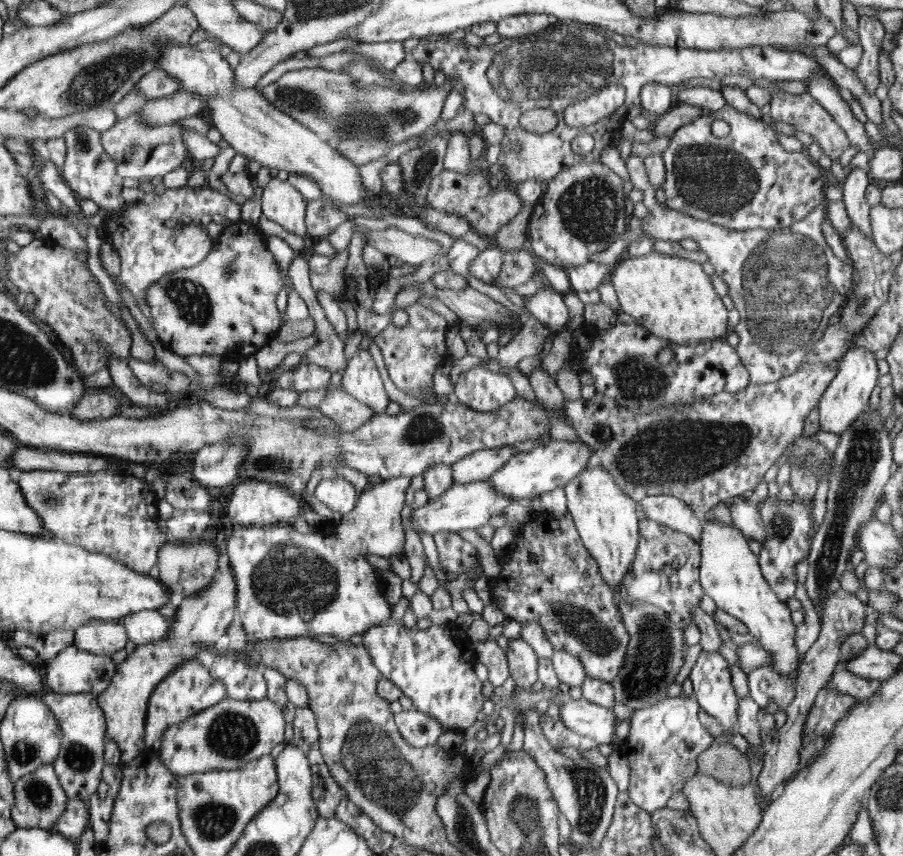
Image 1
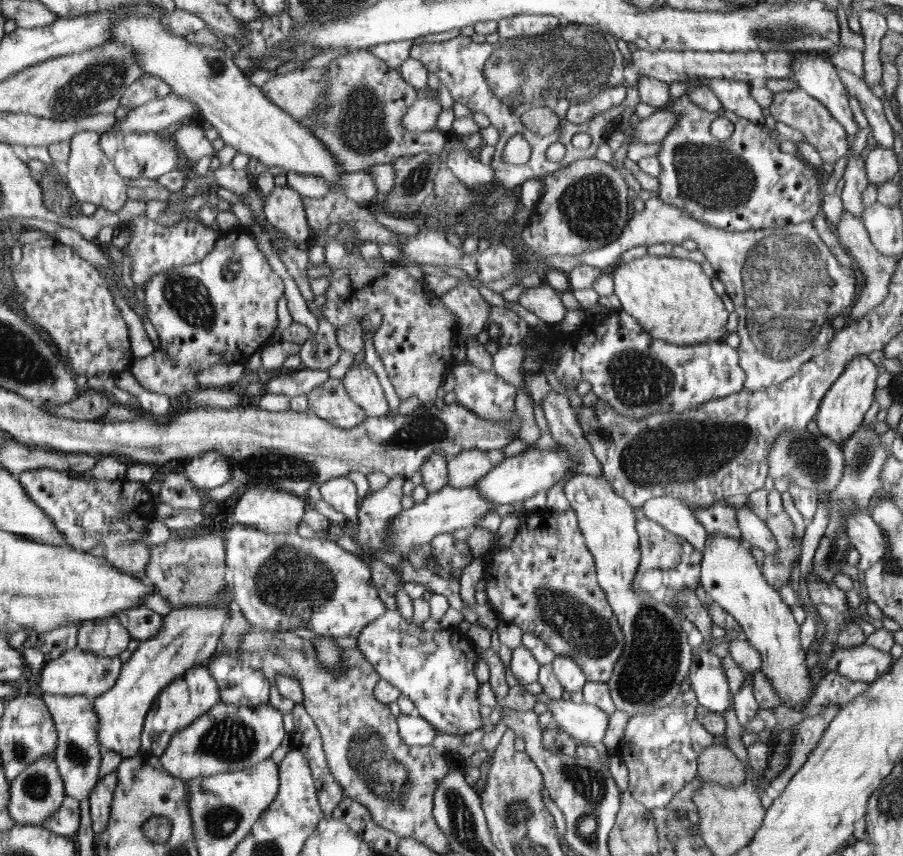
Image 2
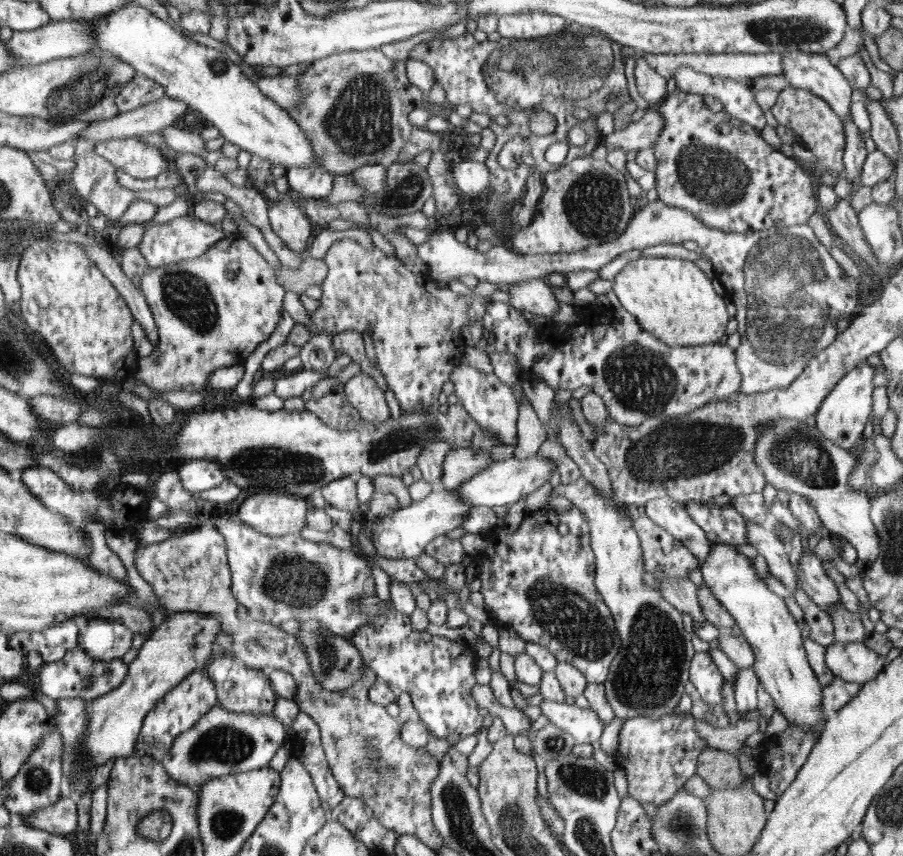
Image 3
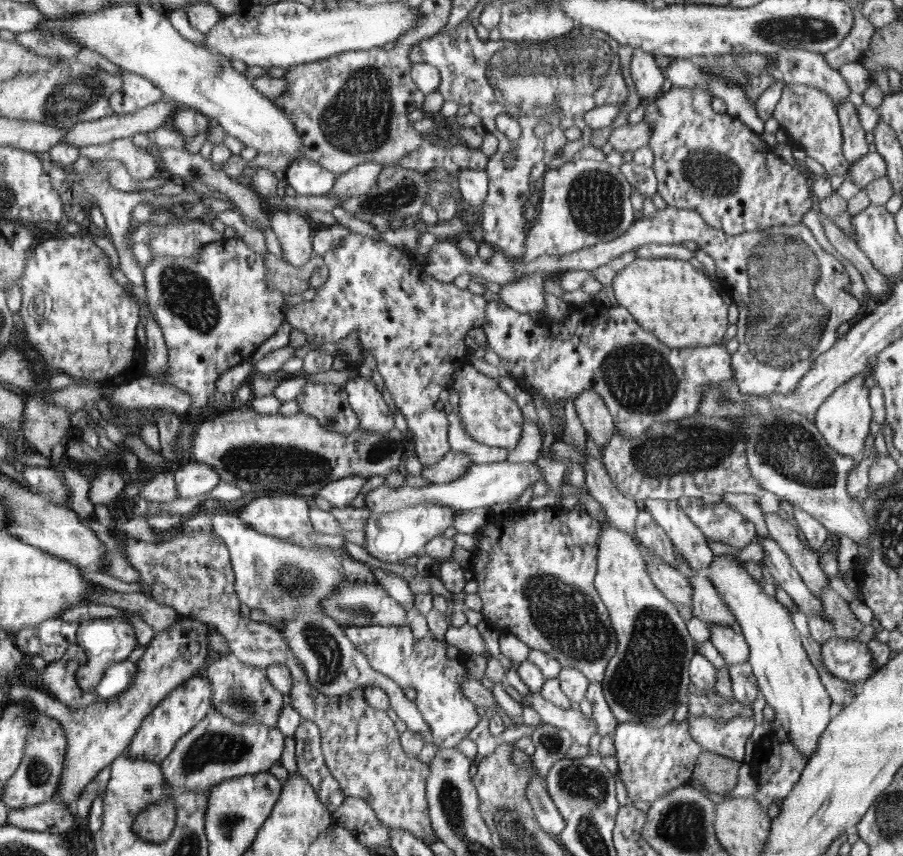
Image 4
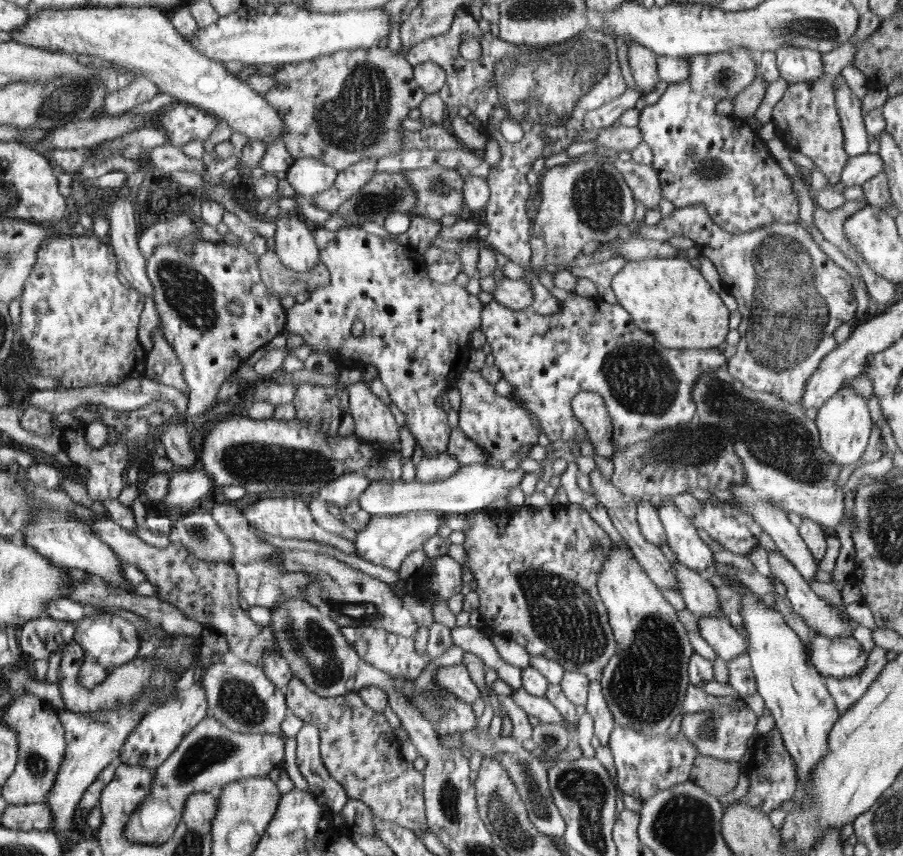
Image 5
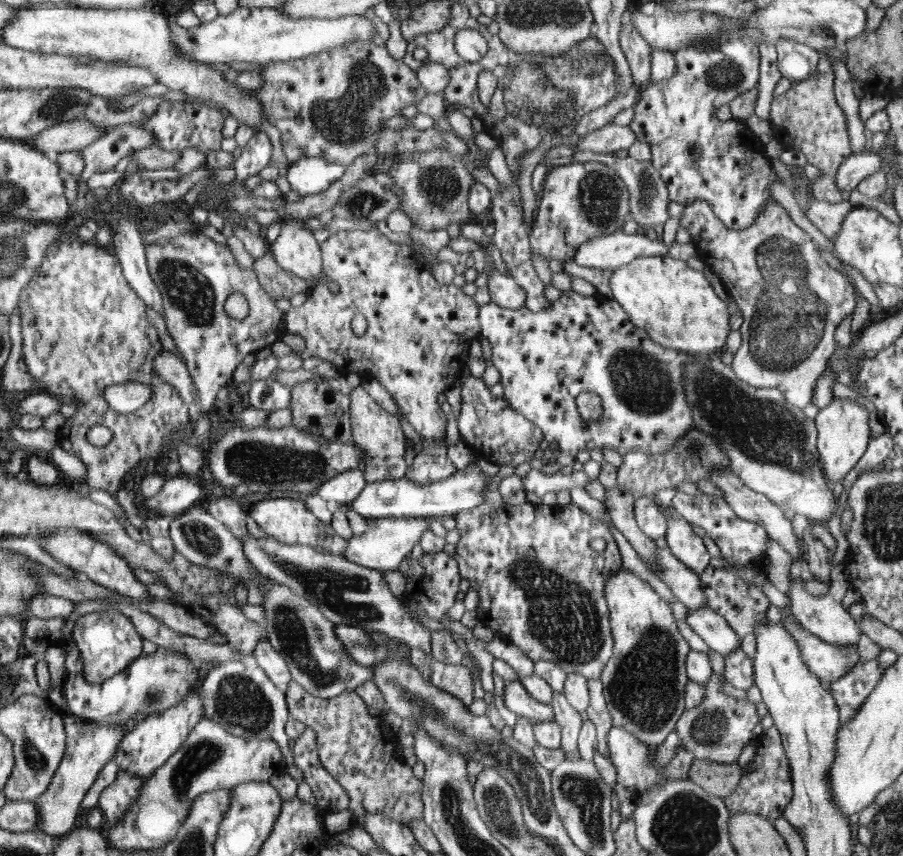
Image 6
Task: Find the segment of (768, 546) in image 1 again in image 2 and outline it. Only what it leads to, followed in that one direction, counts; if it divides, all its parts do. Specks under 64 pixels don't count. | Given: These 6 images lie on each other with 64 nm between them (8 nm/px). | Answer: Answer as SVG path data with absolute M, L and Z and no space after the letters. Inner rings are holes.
M786 511L778 515L769 514L767 520L768 528L778 543L778 552L774 556L764 554L762 573L774 589L783 585L792 587L791 567L793 561L800 558L802 539L795 538L795 526Z

